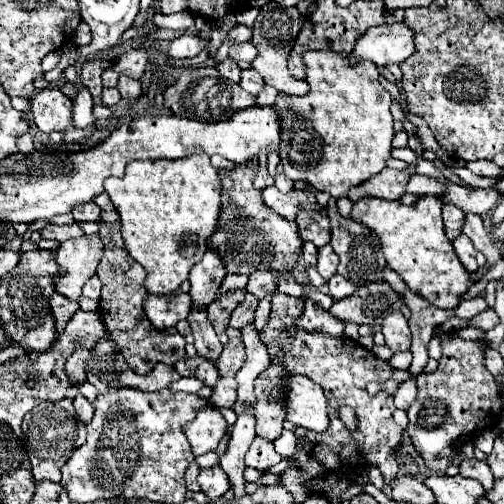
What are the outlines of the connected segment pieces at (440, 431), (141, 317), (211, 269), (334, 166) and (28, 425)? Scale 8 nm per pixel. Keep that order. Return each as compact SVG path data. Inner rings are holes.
M440 333L440 341L442 341L442 357L438 361L438 369L430 375L416 377L418 395L416 395L416 401L408 407L408 419L410 419L408 435L414 443L414 447L418 449L418 453L422 455L426 467L432 469L434 473L444 473L446 467L454 461L454 457L458 453L456 443L462 435L470 435L478 429L482 431L484 427L490 425L490 421L502 409L502 393L500 393L498 385L494 383L494 377L484 367L486 343L484 341L466 341L454 333Z
M100 193L98 197L94 197L94 203L102 209L98 225L100 225L100 237L104 241L104 255L102 255L102 261L98 265L96 275L104 283L102 295L100 295L100 317L106 325L106 331L122 347L122 353L124 353L128 365L138 375L150 373L156 363L174 365L176 361L184 359L184 355L186 355L184 337L178 333L176 335L164 335L164 333L156 331L152 327L152 323L146 319L144 309L142 309L142 303L148 295L146 287L142 285L146 273L142 271L140 263L134 263L134 259L130 259L130 255L122 243L118 213L114 211L114 205L110 203L108 195Z
M208 249L202 261L194 265L188 275L192 301L200 307L208 307L218 297L218 287L224 277L226 269L222 267L222 261L218 261L218 255L212 249Z
M306 51L302 57L306 65L308 93L302 97L278 93L272 109L280 117L280 159L288 177L304 177L312 189L326 191L332 197L346 197L352 187L362 185L372 175L386 167L392 149L392 115L390 93L378 81L378 69L370 61L350 63L348 55L336 51Z
M62 399L58 403L40 403L24 417L22 431L26 437L26 451L32 461L32 473L36 481L60 483L60 467L86 439L84 423L78 423L70 399Z

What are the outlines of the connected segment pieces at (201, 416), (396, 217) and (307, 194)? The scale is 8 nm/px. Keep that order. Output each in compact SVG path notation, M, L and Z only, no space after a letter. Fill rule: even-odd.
M204 405L196 413L196 419L186 423L182 427L182 431L184 431L184 435L188 437L188 441L192 445L192 453L194 455L204 455L208 451L216 451L218 441L228 431L228 423L216 407Z
M422 195L414 205L364 197L354 203L348 219L362 223L380 237L388 267L396 271L414 293L440 309L454 309L460 303L460 295L472 285L472 273L462 267L452 243L446 239L440 209L442 201L436 195Z
M266 187L262 191L264 203L274 209L278 215L282 215L288 221L294 221L300 209L308 209L308 211L322 211L324 207L320 207L316 203L316 195L312 191L290 191L290 193L280 193L276 187Z

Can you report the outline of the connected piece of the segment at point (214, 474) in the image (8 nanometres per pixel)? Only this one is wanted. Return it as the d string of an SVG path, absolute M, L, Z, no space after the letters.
M220 465L202 469L200 475L198 475L198 483L200 483L200 489L206 493L206 497L208 497L210 501L220 499L220 497L230 489L228 475L222 471Z

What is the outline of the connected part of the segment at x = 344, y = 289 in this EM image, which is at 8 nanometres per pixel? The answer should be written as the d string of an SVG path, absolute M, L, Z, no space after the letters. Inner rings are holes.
M338 273L328 281L328 287L330 287L330 295L332 295L334 301L338 301L338 299L342 299L346 295L352 295L356 291L356 285L350 279L346 279L346 277L338 275Z

